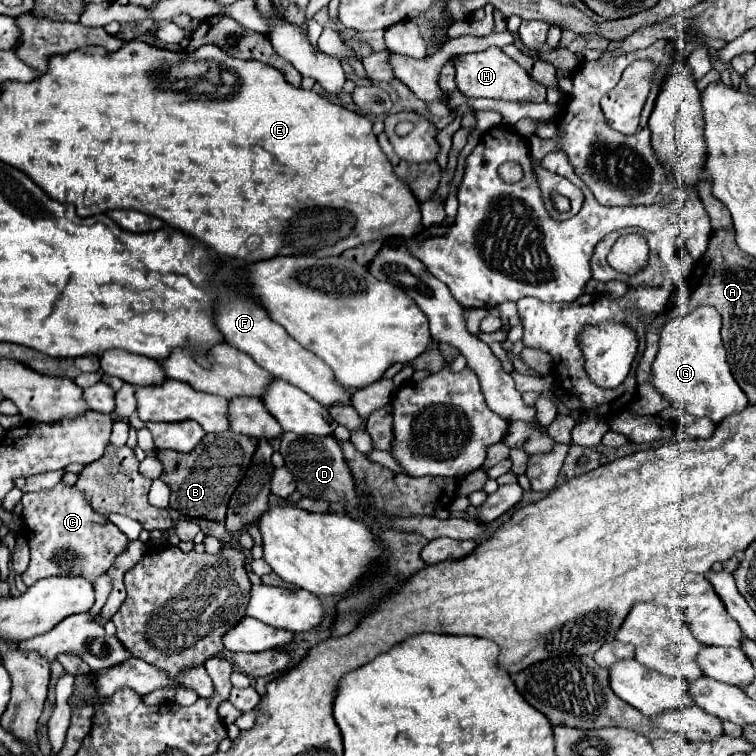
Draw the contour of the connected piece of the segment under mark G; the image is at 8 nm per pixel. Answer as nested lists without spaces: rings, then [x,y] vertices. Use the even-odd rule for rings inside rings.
[[[695,308],[691,314],[673,318],[661,328],[659,352],[653,364],[651,384],[679,410],[685,410],[697,418],[705,416],[713,424],[719,424],[733,412],[743,410],[749,402],[743,396],[739,384],[729,372],[725,360],[725,348],[721,342],[721,316],[715,308]]]

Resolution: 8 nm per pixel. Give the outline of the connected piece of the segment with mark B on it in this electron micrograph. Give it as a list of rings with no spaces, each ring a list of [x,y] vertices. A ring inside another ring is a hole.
[[[233,432],[207,434],[199,446],[191,452],[171,452],[159,450],[157,458],[163,464],[161,480],[171,488],[169,508],[179,510],[189,518],[205,520],[225,520],[227,504],[245,476],[245,470],[251,464],[251,458],[257,450],[257,440],[249,436],[237,436]]]

